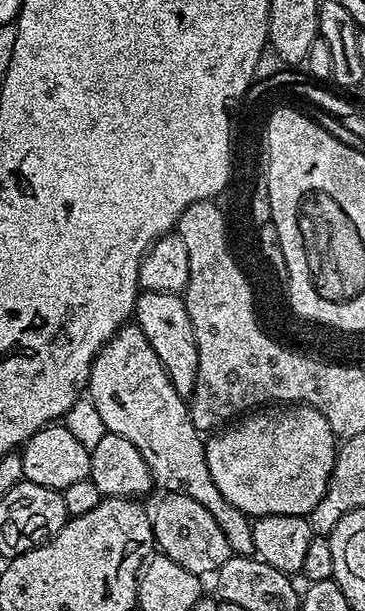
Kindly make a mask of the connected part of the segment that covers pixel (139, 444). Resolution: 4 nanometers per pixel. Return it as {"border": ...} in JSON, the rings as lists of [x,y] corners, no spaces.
{"border":[[[128,324],[121,327],[101,348],[101,352],[91,362],[91,375],[87,381],[86,393],[97,408],[101,424],[105,424],[107,433],[125,436],[125,440],[129,440],[129,444],[133,444],[133,448],[141,452],[145,464],[149,464],[151,481],[158,489],[160,486],[160,491],[197,500],[197,504],[203,505],[211,513],[213,520],[217,520],[221,532],[225,532],[225,540],[229,540],[232,555],[254,555],[252,519],[239,508],[233,508],[233,504],[229,504],[229,500],[221,496],[217,484],[213,484],[213,476],[209,476],[204,435],[193,424],[184,395],[179,394],[170,382],[161,360],[150,347],[149,340],[145,338],[139,325]]]}

